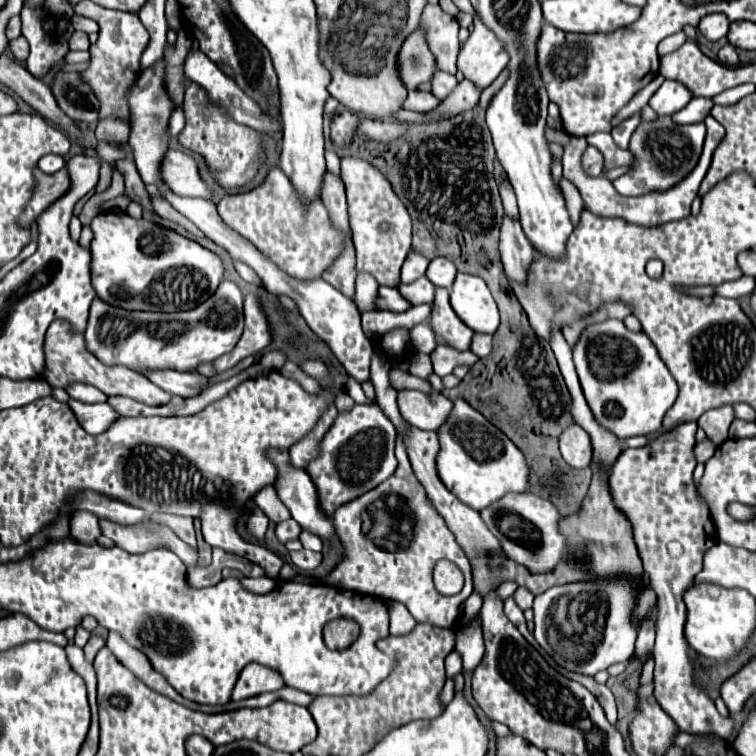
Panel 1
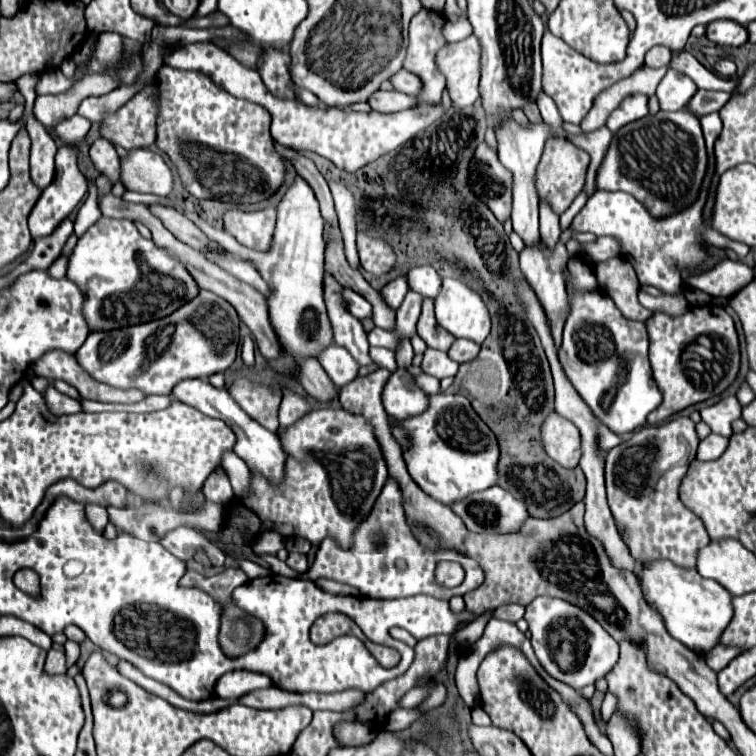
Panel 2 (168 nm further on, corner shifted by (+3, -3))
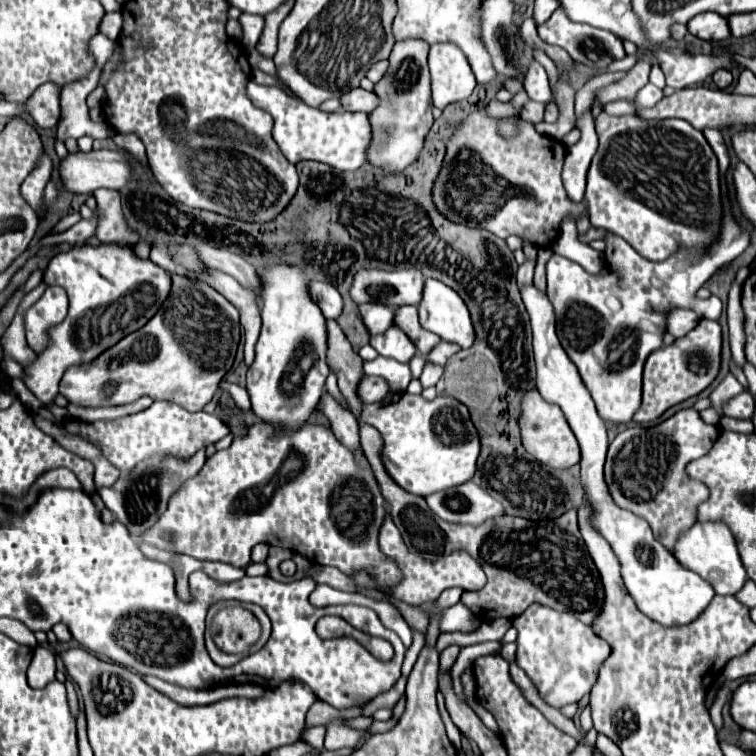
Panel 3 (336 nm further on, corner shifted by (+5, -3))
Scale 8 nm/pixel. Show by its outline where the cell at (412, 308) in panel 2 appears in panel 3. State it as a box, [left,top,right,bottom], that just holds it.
[369,324,417,362]

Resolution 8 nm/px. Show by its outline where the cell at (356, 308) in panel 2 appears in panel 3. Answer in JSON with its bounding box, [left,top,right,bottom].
[313,282,343,320]

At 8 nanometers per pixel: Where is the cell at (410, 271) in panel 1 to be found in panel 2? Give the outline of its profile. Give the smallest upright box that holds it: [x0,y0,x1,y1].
[381,276,407,310]

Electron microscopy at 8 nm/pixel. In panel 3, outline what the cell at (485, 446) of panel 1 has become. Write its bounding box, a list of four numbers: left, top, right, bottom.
[361,392,481,496]

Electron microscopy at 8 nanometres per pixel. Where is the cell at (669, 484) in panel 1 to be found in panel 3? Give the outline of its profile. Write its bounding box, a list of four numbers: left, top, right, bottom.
[605,408,717,552]

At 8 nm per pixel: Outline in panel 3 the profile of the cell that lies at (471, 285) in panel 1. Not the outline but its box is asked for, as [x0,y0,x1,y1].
[419,280,475,348]

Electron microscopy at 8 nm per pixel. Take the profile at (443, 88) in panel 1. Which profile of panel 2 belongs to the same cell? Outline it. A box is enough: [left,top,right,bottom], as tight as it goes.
[389,68,421,96]

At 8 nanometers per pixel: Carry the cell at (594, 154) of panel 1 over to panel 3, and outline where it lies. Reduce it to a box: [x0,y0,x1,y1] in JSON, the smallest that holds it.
[433,110,583,246]

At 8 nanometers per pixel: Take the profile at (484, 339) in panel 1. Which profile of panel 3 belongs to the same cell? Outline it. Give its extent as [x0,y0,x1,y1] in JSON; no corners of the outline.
[427,342,461,366]

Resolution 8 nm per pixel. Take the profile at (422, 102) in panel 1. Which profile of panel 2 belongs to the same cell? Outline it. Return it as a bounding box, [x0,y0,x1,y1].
[367,90,415,112]

